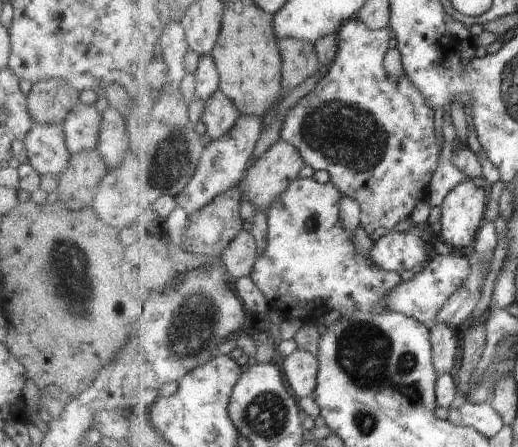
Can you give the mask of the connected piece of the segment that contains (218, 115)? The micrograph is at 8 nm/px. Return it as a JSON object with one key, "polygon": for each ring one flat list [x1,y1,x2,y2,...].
{"polygon":[[221,89,216,91,205,105,202,119,207,128,206,135,213,141,226,137,240,121,241,109,235,101]]}

